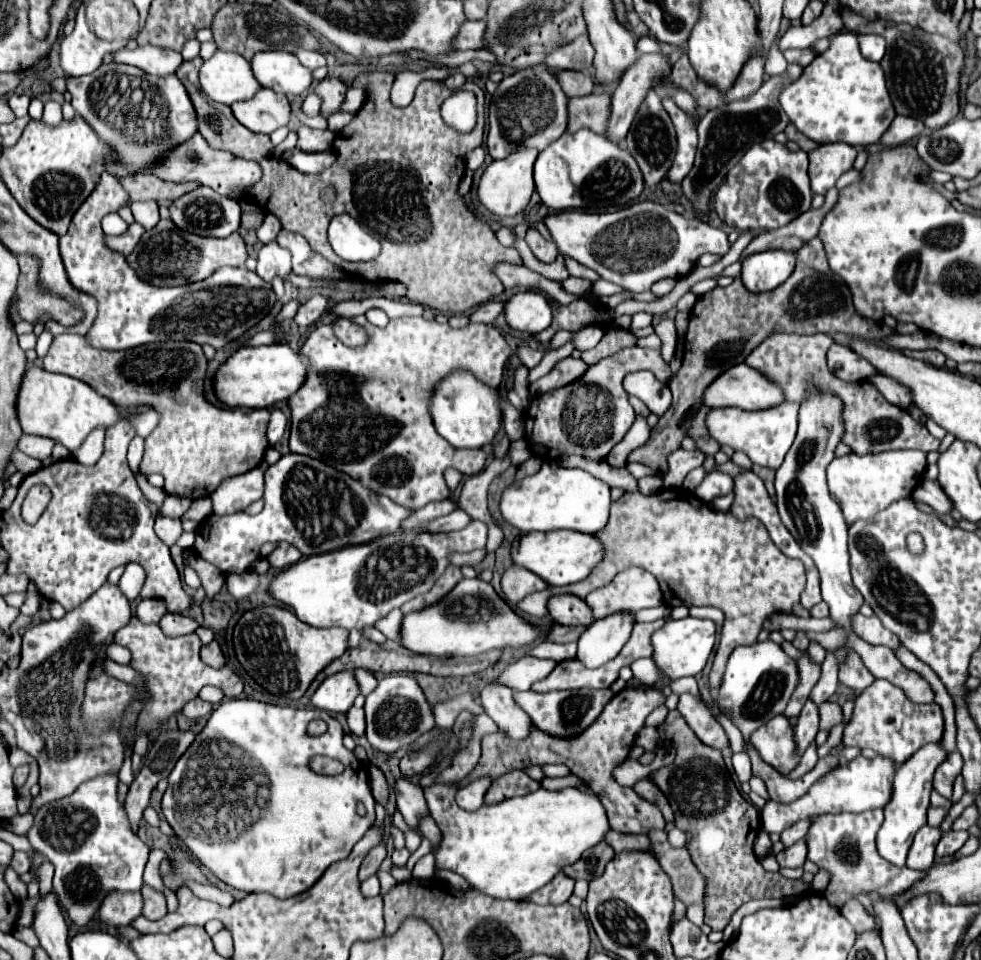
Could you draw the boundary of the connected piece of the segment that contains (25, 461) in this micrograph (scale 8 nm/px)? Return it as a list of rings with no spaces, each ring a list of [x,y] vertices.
[[[15,451],[13,457],[11,457],[11,461],[15,463],[15,467],[17,467],[23,475],[29,475],[29,473],[35,473],[37,469],[41,469],[41,461],[37,461],[37,459],[21,453],[21,451]]]

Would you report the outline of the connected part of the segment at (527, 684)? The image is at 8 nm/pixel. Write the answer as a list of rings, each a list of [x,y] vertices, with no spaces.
[[[526,655],[509,667],[505,667],[505,671],[497,677],[497,683],[509,685],[516,691],[527,691],[535,681],[547,677],[556,665],[557,663],[551,659],[539,659]]]

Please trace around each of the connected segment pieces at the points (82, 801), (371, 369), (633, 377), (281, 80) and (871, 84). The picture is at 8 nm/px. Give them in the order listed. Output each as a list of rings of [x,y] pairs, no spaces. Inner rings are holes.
[[[115,773],[97,775],[91,781],[85,781],[79,785],[79,789],[75,789],[73,795],[43,805],[35,813],[35,825],[27,833],[33,849],[55,865],[59,885],[69,885],[69,897],[75,897],[75,903],[69,903],[69,919],[77,927],[85,927],[95,919],[101,903],[111,891],[141,891],[143,887],[143,869],[147,863],[149,847],[133,833],[127,811],[117,797],[117,787],[119,777]]]
[[[405,315],[399,319],[391,319],[389,325],[381,329],[371,325],[365,317],[357,317],[355,321],[363,325],[371,337],[365,347],[351,349],[343,345],[335,337],[333,325],[315,327],[301,347],[301,353],[309,357],[313,369],[309,371],[309,381],[305,381],[295,397],[289,399],[291,453],[323,459],[323,463],[351,475],[353,479],[359,479],[367,489],[387,495],[389,499],[399,501],[399,505],[411,509],[421,509],[431,501],[447,499],[449,489],[443,479],[445,469],[453,467],[459,473],[471,477],[485,467],[487,455],[483,453],[483,449],[455,449],[435,431],[429,413],[433,391],[445,377],[449,377],[457,369],[471,371],[479,381],[489,387],[499,387],[511,347],[493,325],[483,323],[471,323],[463,329],[453,329],[447,323],[425,321],[423,317]]]
[[[635,371],[623,379],[623,387],[629,395],[639,397],[651,413],[661,417],[671,405],[669,387],[659,381],[651,371]]]
[[[287,51],[257,53],[251,61],[255,79],[275,93],[303,95],[313,85],[313,71]]]
[[[853,33],[835,35],[831,47],[817,55],[803,69],[801,77],[781,91],[779,103],[789,121],[819,145],[833,141],[849,145],[877,143],[895,117],[883,69],[861,55],[857,35]]]

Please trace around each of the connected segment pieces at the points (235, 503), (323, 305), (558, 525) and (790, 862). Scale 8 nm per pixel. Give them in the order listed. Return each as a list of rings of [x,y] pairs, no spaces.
[[[257,467],[249,473],[225,479],[211,495],[213,513],[229,515],[243,511],[247,505],[263,497],[263,471]]]
[[[313,295],[307,303],[303,303],[295,315],[297,325],[301,327],[311,327],[329,307],[329,299],[323,295]]]
[[[545,461],[539,473],[509,485],[501,495],[501,515],[519,531],[573,529],[597,533],[609,521],[609,487],[583,469],[565,469],[555,461]]]
[[[801,839],[801,841],[793,843],[791,847],[783,849],[781,853],[777,853],[775,859],[779,861],[781,867],[801,867],[805,863],[805,859],[807,859],[807,843],[805,843],[805,839]]]

